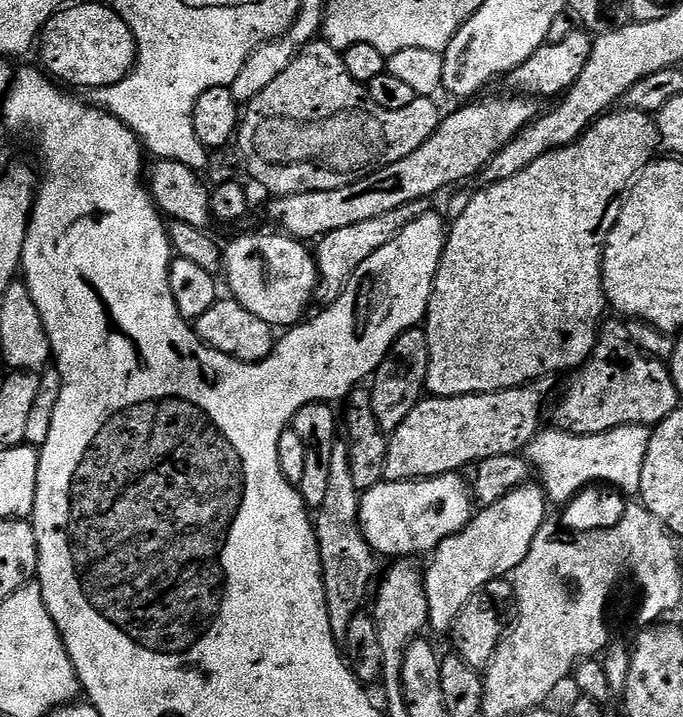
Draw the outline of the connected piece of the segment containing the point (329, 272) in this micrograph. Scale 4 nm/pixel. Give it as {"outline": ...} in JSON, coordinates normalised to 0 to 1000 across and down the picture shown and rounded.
{"outline":[[[608,279],[594,287],[583,287],[583,293],[571,293],[567,298],[553,298],[553,304],[540,304],[536,310],[518,310],[518,315],[501,315],[501,321],[489,321],[469,331],[460,346],[463,374],[469,379],[469,389],[463,399],[461,417],[485,421],[501,410],[501,404],[518,388],[518,377],[548,354],[548,349],[559,349],[565,338],[577,338],[583,326],[600,310],[606,310],[622,296],[624,285],[619,279]]]}

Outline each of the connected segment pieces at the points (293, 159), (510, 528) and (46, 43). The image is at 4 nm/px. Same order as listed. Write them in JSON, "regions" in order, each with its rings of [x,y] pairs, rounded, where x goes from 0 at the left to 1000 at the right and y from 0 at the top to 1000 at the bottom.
{"regions":[[[[458,59],[449,61],[430,86],[425,86],[425,92],[419,92],[419,98],[356,152],[348,174],[351,223],[359,236],[363,233],[365,243],[404,276],[495,265],[571,232],[571,226],[594,220],[594,215],[606,215],[646,170],[647,155],[638,142],[633,137],[612,137],[589,153],[559,153],[559,148],[548,148],[539,135],[537,121],[512,109],[499,68],[479,59]]],[[[770,674],[754,681],[722,706],[707,707],[671,745],[650,752],[622,794],[621,821],[625,823],[627,872],[631,880],[657,883],[663,866],[687,834],[720,809],[753,798],[770,778],[782,748],[802,722],[802,696],[785,675]]],[[[149,3],[95,8],[79,18],[64,32],[56,52],[57,67],[69,105],[94,120],[160,123],[183,112],[199,92],[199,54],[190,36]]]]}

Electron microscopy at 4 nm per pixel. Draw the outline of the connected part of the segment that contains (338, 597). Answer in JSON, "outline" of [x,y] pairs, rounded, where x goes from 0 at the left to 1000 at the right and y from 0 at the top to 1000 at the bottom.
{"outline":[[[493,618],[489,633],[483,633],[483,674],[477,678],[477,695],[460,714],[463,755],[471,784],[469,805],[477,823],[477,851],[483,856],[483,879],[493,890],[502,890],[515,863],[534,847],[539,808],[552,781],[527,738],[529,690],[518,678],[518,661],[512,661],[508,618]]]}

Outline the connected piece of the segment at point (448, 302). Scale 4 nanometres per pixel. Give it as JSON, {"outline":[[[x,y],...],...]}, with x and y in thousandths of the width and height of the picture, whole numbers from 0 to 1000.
{"outline":[[[915,149],[914,156],[902,156],[903,153],[892,155],[889,159],[880,160],[877,167],[868,167],[865,173],[857,179],[855,185],[849,188],[848,195],[840,201],[832,201],[827,206],[818,206],[810,212],[801,212],[789,218],[782,226],[776,226],[776,232],[770,232],[758,243],[753,243],[753,248],[741,248],[728,257],[717,257],[704,261],[704,268],[700,266],[693,272],[688,287],[682,287],[682,293],[676,297],[676,304],[660,308],[659,317],[653,324],[650,336],[650,353],[644,361],[644,370],[638,378],[638,392],[633,400],[633,414],[627,423],[627,439],[619,448],[618,456],[627,469],[627,520],[624,522],[624,541],[634,554],[643,555],[647,552],[704,552],[709,547],[739,547],[744,541],[764,541],[777,537],[779,530],[791,530],[795,524],[808,524],[813,519],[832,519],[849,512],[861,502],[861,497],[870,488],[876,459],[880,456],[881,448],[886,445],[884,430],[887,431],[887,414],[884,410],[884,342],[890,339],[890,328],[893,321],[902,314],[902,305],[908,297],[908,290],[914,286],[915,278],[922,266],[922,258],[930,252],[931,247],[943,238],[943,233],[955,227],[962,216],[960,206],[968,205],[966,180],[962,169],[956,166],[947,156],[936,156],[922,149]]]}

